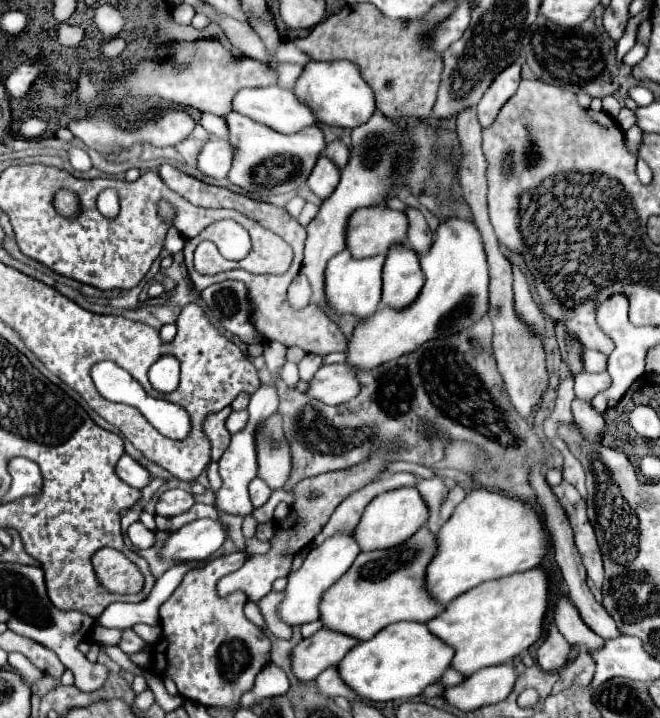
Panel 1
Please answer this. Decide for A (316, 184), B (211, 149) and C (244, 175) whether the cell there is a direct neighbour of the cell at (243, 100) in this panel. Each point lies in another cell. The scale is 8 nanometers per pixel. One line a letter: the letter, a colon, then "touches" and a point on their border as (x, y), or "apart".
A: apart
B: apart
C: touches (269, 126)

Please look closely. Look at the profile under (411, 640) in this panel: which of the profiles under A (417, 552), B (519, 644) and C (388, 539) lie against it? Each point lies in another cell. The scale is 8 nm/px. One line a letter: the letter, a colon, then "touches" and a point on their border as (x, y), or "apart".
A: touches (391, 624)
B: touches (442, 642)
C: apart

